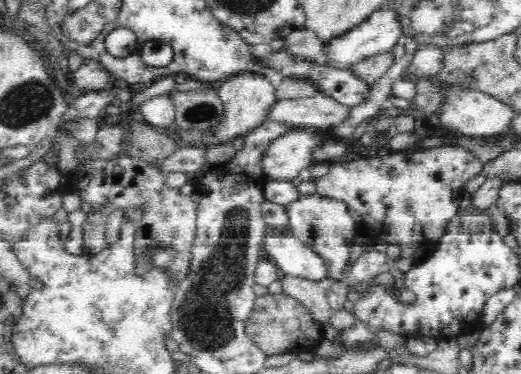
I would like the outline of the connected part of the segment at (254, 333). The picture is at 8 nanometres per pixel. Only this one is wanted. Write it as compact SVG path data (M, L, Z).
M282 295L257 297L255 311L247 322L248 338L264 356L284 355L284 353L312 353L320 342L327 340L326 326L316 322L313 316L298 300Z

